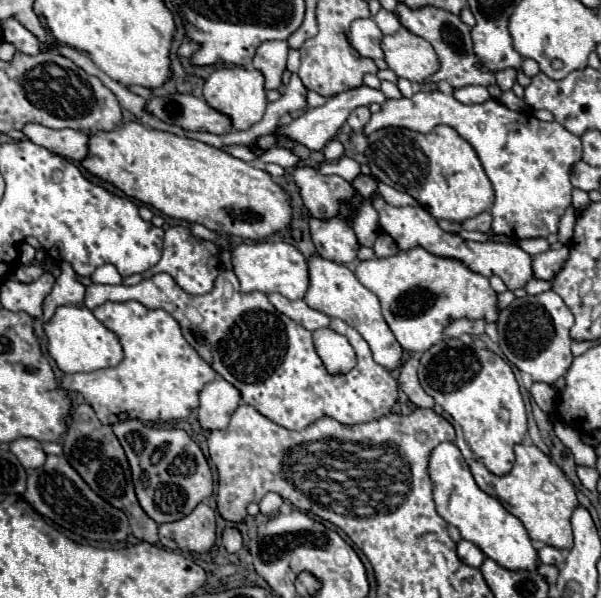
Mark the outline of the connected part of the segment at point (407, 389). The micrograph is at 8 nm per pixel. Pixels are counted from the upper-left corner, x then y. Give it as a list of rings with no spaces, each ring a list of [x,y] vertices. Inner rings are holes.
[[[409,358],[403,362],[401,374],[399,374],[399,386],[417,408],[433,408],[433,398],[419,384],[417,366],[419,366],[419,360],[415,358]]]

